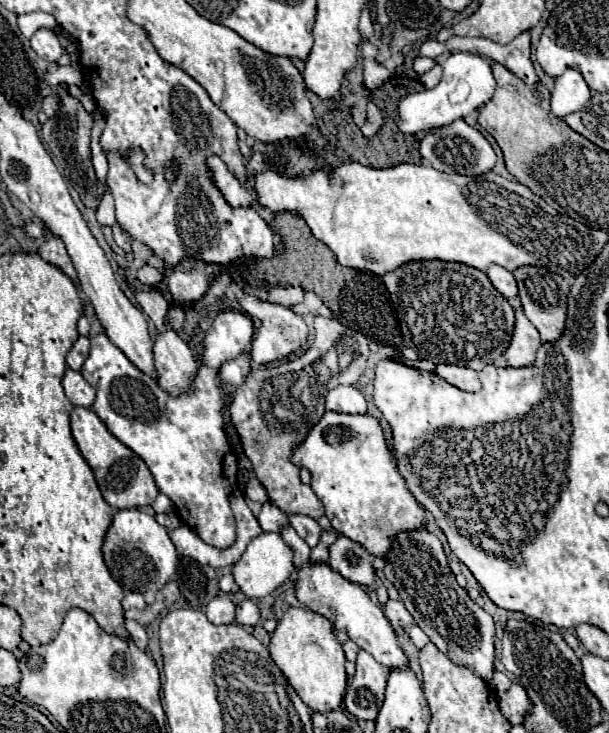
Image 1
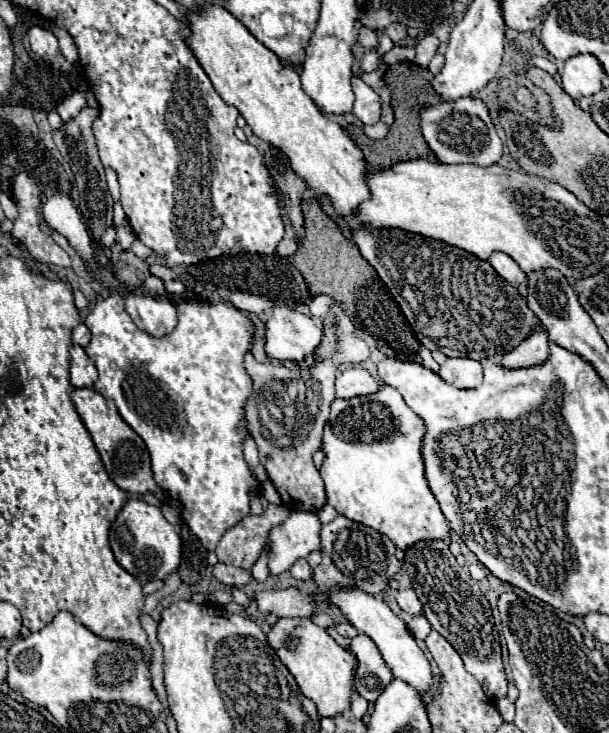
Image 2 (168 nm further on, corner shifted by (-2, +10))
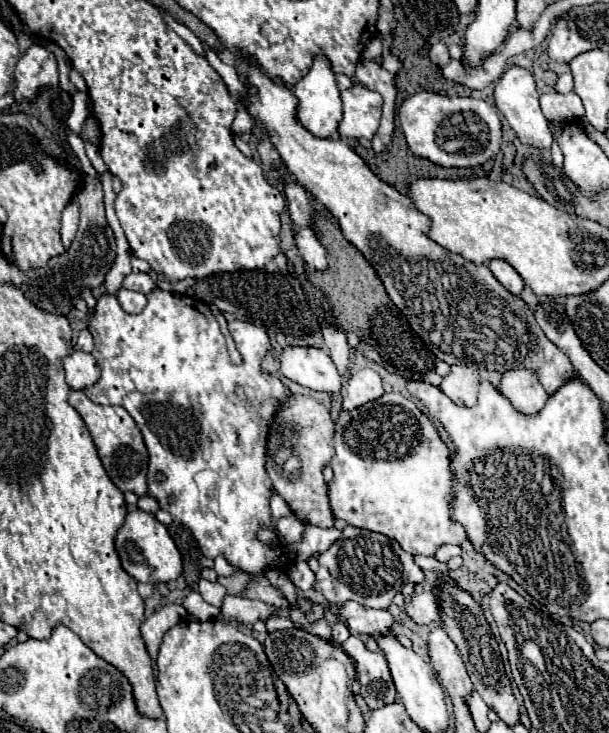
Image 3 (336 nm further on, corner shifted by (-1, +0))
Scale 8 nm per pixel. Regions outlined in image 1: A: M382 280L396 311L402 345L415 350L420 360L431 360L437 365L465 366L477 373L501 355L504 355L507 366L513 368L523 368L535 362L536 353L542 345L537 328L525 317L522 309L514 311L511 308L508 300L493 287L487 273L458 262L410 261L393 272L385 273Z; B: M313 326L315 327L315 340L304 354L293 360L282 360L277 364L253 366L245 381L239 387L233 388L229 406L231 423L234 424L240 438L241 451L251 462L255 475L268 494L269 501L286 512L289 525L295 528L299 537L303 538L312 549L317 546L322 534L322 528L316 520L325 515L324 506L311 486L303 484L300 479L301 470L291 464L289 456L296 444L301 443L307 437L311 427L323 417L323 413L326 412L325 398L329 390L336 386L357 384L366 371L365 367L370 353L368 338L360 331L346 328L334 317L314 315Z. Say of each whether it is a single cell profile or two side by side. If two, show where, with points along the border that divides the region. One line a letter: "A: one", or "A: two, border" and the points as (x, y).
A: two, border (514, 311), (512, 333), (508, 346), (503, 352), (504, 354)
B: two, border (286, 513), (300, 513), (308, 515), (315, 520)

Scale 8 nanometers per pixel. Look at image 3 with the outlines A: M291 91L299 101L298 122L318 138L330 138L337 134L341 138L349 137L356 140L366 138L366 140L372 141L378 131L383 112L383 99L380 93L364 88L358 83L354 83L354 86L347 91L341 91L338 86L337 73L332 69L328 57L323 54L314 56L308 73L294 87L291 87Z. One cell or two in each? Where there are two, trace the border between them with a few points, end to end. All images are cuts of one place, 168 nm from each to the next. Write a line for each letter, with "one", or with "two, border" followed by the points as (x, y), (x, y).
A: two, border (341, 91), (340, 99), (343, 106), (343, 115), (337, 125), (337, 133)

